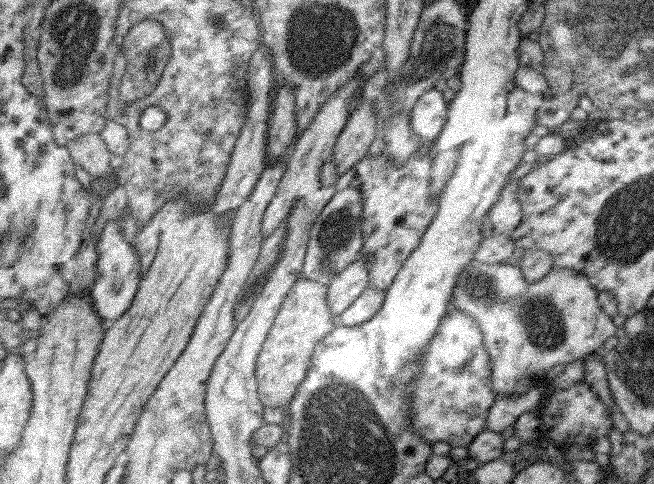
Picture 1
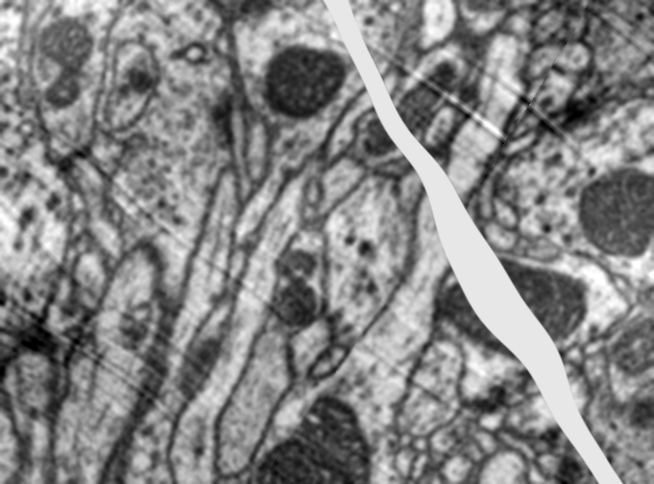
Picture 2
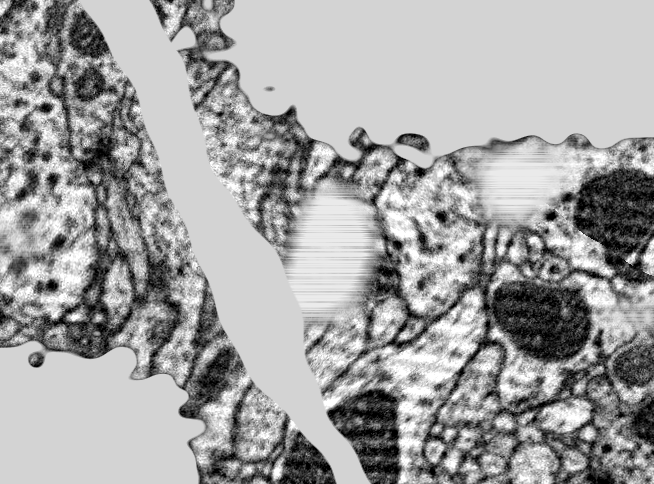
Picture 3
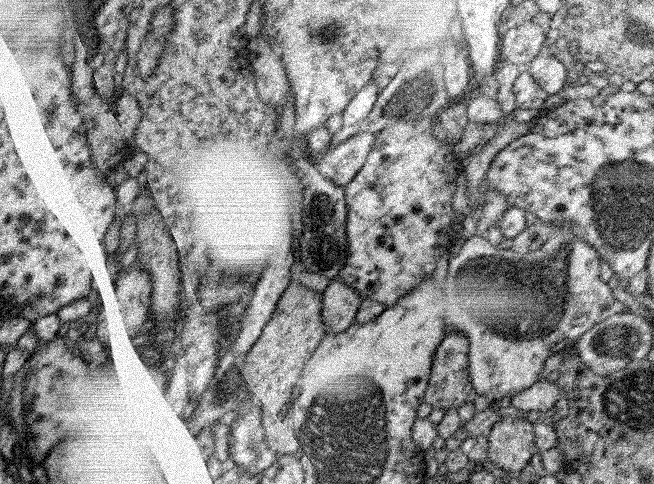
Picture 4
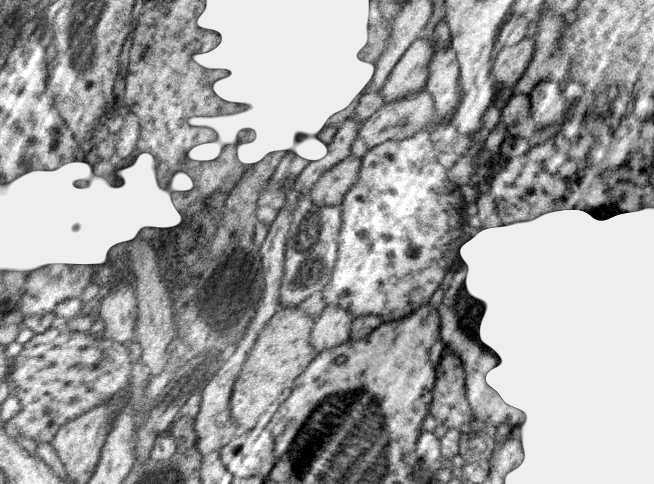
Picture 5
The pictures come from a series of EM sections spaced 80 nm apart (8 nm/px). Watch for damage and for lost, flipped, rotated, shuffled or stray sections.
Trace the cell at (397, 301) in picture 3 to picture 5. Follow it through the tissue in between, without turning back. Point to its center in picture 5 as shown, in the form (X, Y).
(333, 329)

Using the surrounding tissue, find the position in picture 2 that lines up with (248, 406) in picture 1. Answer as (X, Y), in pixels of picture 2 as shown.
(207, 468)

